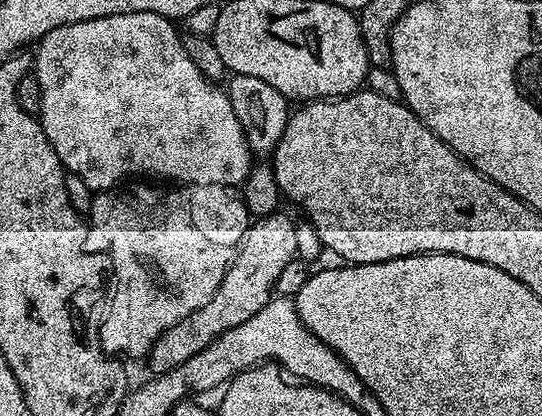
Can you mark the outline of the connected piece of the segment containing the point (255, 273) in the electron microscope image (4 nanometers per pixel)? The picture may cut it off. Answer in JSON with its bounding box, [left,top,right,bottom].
[147,211,297,375]

